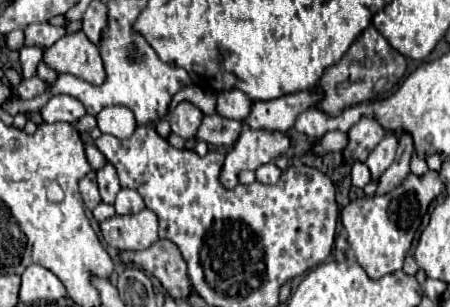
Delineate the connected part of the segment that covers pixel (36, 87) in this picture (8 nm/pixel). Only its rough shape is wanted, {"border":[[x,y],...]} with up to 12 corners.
{"border":[[38,76],[22,80],[16,88],[22,100],[44,94],[48,84]]}

